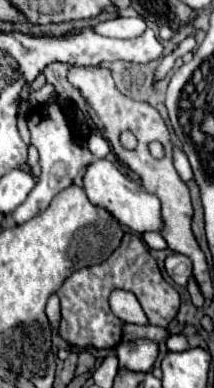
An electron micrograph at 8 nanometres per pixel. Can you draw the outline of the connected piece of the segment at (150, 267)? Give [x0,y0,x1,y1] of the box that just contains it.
[56,234,180,348]

